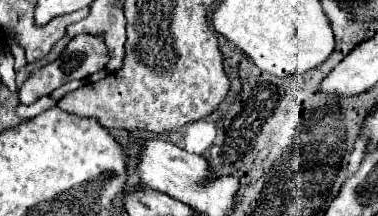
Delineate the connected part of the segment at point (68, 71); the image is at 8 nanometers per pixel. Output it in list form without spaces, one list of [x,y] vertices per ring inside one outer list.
[[[80,34],[80,36],[74,36],[66,50],[60,54],[58,60],[34,70],[26,80],[24,84],[18,88],[18,100],[20,104],[34,104],[38,98],[42,96],[48,96],[52,90],[56,90],[58,86],[70,82],[70,80],[82,80],[82,78],[88,78],[90,74],[106,68],[108,64],[108,48],[104,44],[104,38],[102,36],[92,36],[92,34]]]

